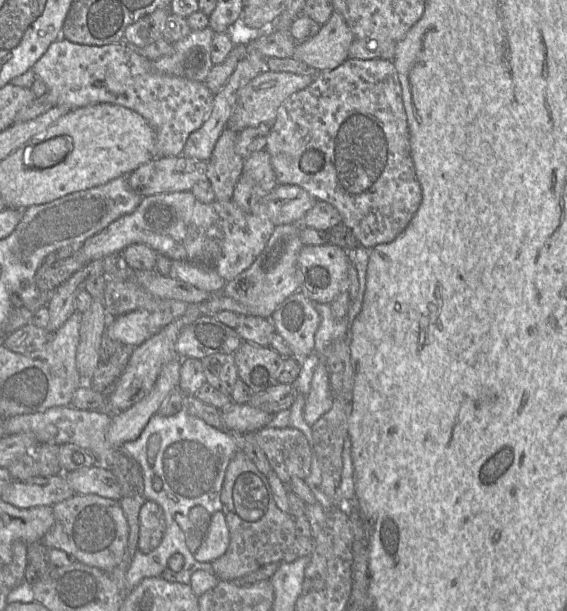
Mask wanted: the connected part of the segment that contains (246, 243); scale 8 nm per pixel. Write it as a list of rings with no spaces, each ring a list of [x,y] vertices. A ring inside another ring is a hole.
[[[192,191],[161,193],[143,197],[132,213],[86,239],[73,258],[86,265],[105,256],[121,254],[129,245],[142,243],[172,260],[211,265],[230,282],[253,264],[275,227],[266,215],[245,212],[232,200],[205,204],[198,201]]]

